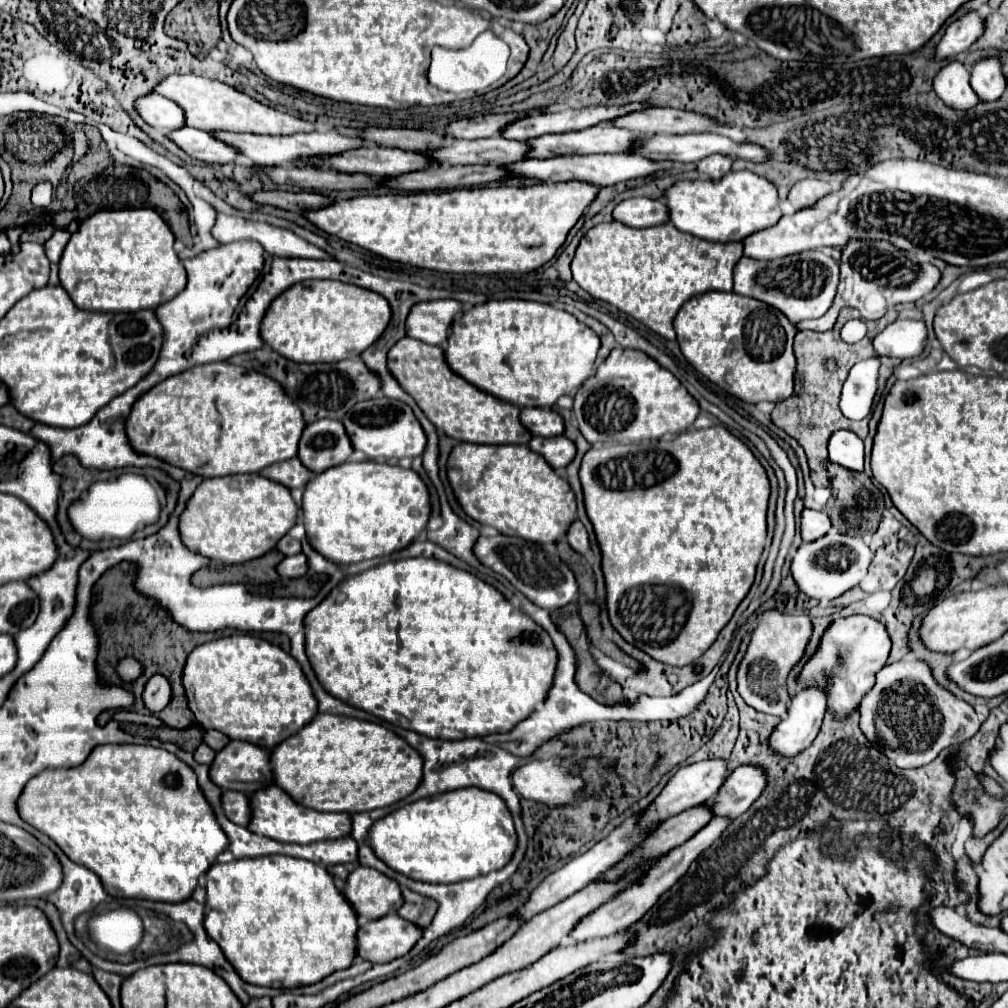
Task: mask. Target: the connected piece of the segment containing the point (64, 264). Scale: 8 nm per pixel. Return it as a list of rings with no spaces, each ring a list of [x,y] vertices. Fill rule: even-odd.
[[[150,209],[98,211],[80,223],[60,259],[60,285],[76,307],[100,313],[156,309],[186,287],[186,271],[174,251],[174,235]]]

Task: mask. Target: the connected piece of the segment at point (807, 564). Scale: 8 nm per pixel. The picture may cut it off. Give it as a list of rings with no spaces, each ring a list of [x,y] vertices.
[[[830,529],[824,537],[812,543],[802,543],[798,547],[792,559],[790,571],[792,571],[792,577],[798,589],[804,595],[808,595],[810,599],[818,599],[818,601],[832,601],[834,597],[840,597],[844,591],[852,589],[864,579],[866,567],[870,565],[870,557],[872,557],[872,551],[862,539],[842,535],[836,529]]]

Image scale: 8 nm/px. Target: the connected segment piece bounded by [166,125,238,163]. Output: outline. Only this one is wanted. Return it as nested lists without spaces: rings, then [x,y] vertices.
[[[186,125],[176,131],[168,131],[166,137],[172,143],[176,143],[182,151],[186,151],[190,157],[204,163],[230,163],[238,157],[236,151],[230,151],[230,147],[216,143],[216,139],[206,131],[198,131]]]

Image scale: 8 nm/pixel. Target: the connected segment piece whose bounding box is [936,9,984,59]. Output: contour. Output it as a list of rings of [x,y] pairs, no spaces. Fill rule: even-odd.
[[[968,11],[960,19],[948,25],[942,41],[936,47],[938,59],[946,59],[950,55],[958,55],[962,51],[968,51],[968,47],[984,33],[984,19],[978,11]]]

